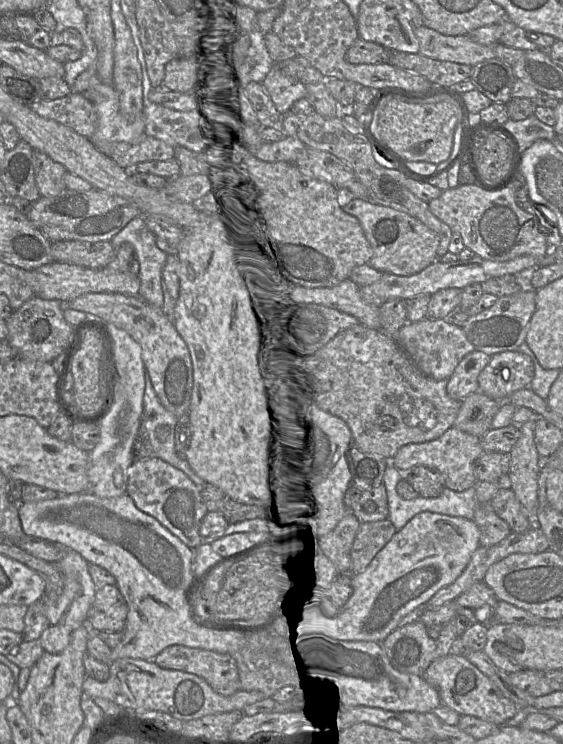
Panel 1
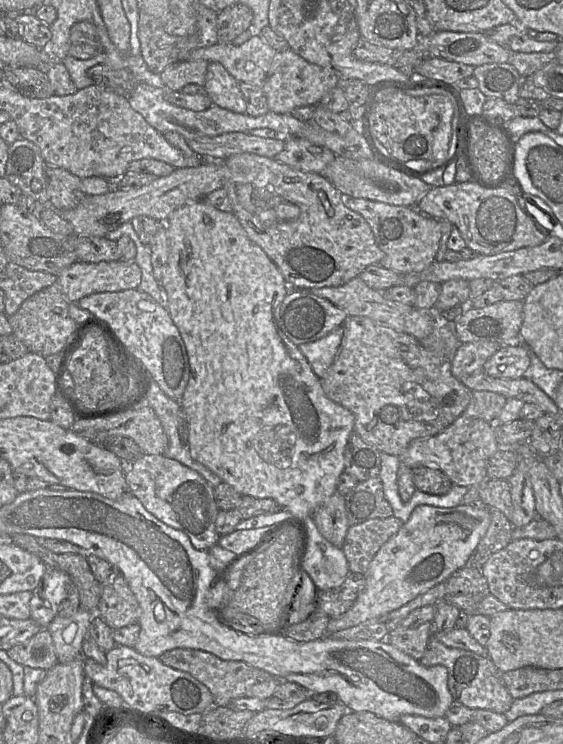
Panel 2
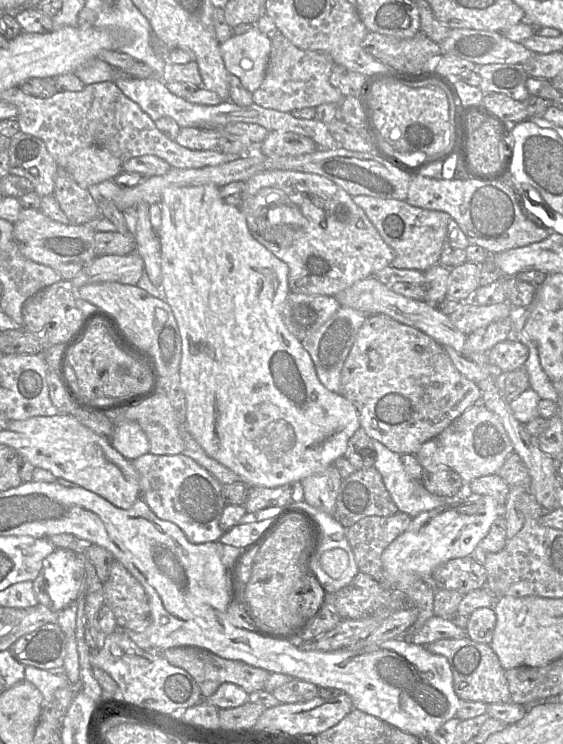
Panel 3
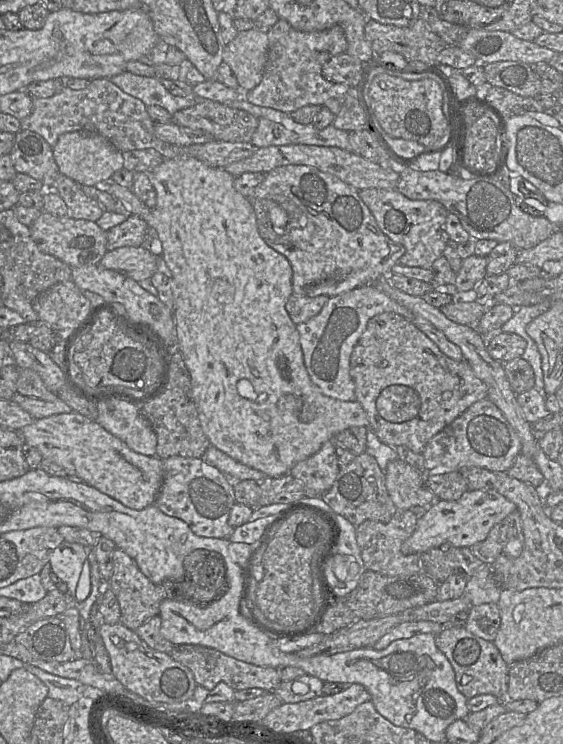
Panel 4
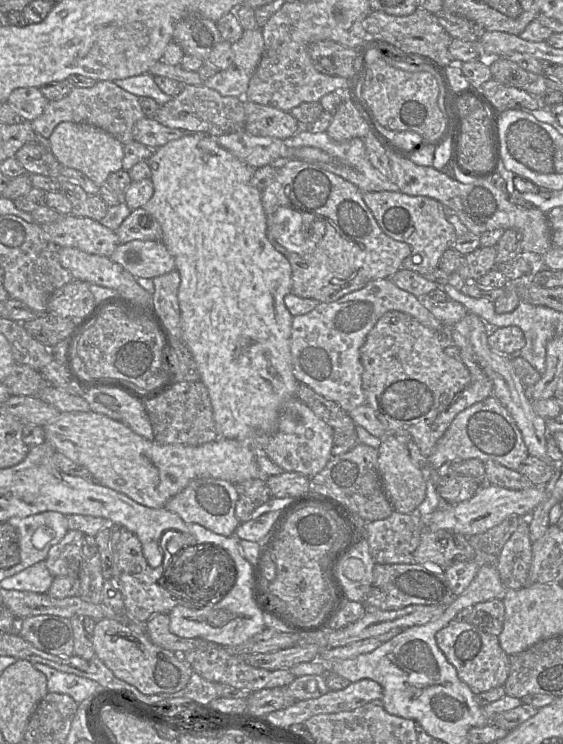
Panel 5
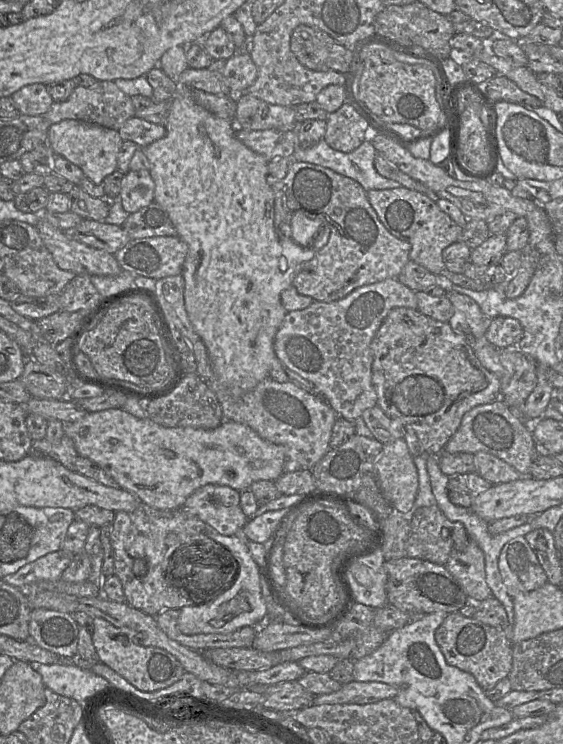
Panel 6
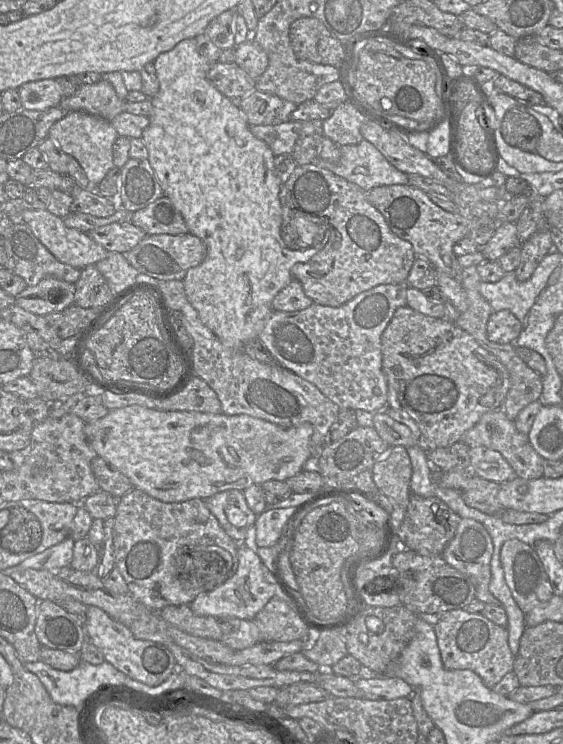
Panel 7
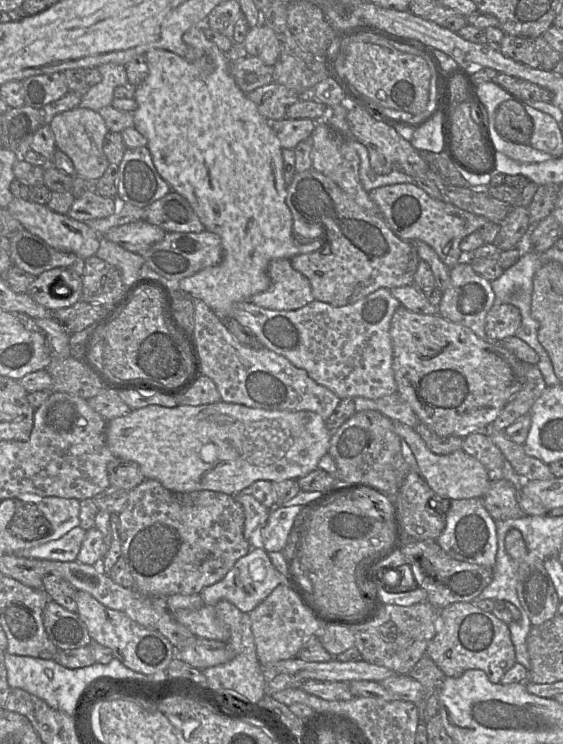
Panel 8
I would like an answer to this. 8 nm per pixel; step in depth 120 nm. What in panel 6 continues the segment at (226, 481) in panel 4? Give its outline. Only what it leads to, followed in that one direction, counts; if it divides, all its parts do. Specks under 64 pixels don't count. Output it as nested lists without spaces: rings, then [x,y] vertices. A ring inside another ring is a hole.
[[[207,484],[191,494],[183,509],[218,533],[235,535],[249,520],[240,506],[241,492],[225,485]]]

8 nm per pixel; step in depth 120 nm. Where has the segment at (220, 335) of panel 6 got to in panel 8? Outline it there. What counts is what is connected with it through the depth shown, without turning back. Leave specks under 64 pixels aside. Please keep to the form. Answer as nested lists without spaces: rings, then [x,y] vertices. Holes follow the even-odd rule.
[[[203,26],[189,28],[182,39],[195,50],[193,62],[165,49],[151,49],[145,53],[149,73],[135,89],[134,99],[138,107],[134,112],[134,127],[147,139],[153,164],[169,184],[170,191],[182,195],[205,230],[221,239],[221,262],[181,279],[178,287],[202,300],[219,319],[223,319],[230,317],[234,304],[250,301],[255,294],[268,290],[271,261],[290,260],[296,255],[315,252],[324,244],[325,238],[308,244],[299,244],[293,238],[293,219],[285,203],[287,185],[283,175],[283,147],[271,122],[259,113],[256,105],[236,84],[230,73],[227,54],[205,36]]]

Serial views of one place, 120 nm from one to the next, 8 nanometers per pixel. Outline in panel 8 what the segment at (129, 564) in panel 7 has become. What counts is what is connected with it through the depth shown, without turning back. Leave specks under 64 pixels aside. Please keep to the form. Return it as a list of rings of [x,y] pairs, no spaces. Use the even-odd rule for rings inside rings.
[[[145,479],[142,483],[131,489],[124,509],[119,513],[118,533],[121,540],[121,556],[126,562],[134,579],[134,589],[139,593],[151,598],[167,598],[173,594],[192,595],[200,594],[201,591],[212,584],[222,580],[233,568],[236,561],[248,554],[250,543],[243,535],[245,515],[241,504],[234,496],[211,490],[199,490],[192,492],[174,492],[166,489],[155,479]]]

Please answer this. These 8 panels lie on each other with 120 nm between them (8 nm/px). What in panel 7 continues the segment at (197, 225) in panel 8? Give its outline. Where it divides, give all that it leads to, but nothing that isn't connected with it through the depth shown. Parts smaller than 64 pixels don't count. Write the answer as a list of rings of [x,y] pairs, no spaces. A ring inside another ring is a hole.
[[[165,195],[134,212],[131,223],[142,229],[147,235],[189,233],[182,214]]]

